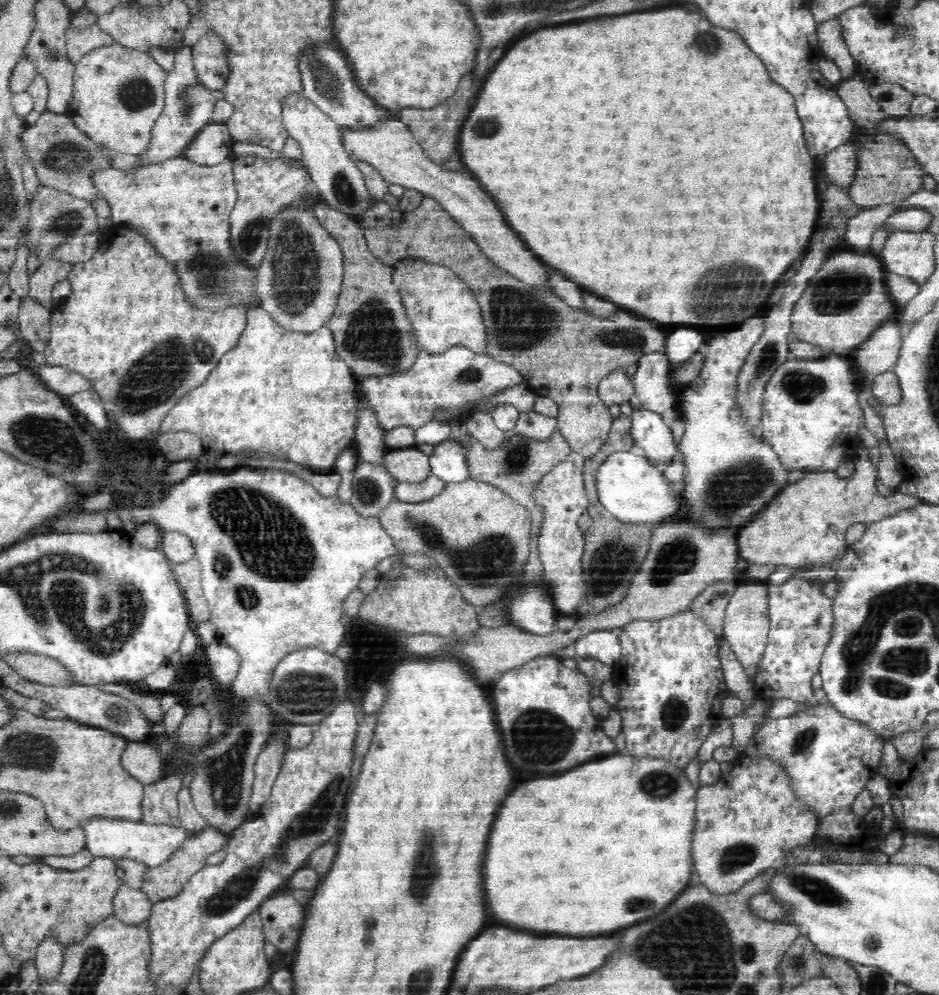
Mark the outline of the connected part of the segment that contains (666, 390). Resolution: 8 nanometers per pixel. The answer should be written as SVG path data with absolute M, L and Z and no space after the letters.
M665 350L648 353L638 360L632 379L643 410L661 414L676 402L671 375L674 366Z

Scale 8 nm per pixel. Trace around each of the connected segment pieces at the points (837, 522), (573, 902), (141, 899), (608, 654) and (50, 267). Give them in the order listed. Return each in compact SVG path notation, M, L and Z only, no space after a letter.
M864 446L858 452L858 458L854 460L855 473L850 477L841 478L835 472L815 472L788 483L751 525L738 531L739 557L748 560L749 564L797 568L807 565L828 566L840 550L846 548L844 537L852 524L860 522L875 525L884 518L922 503L919 498L896 491L898 504L894 508L895 495L879 494L875 485L878 479L877 465L870 462Z
M624 751L612 754L604 760L586 762L584 766L578 766L576 770L570 770L568 774L562 774L556 778L538 778L518 786L504 800L504 806L498 812L498 818L492 826L492 834L488 840L486 862L484 862L484 890L486 890L486 902L490 910L508 928L534 930L540 934L558 934L558 936L600 936L600 934L616 932L626 926L632 927L660 914L693 883L693 862L688 852L691 852L692 834L694 822L696 822L696 792L683 770L672 762L664 759L633 757Z
M124 882L118 887L112 900L114 916L128 925L148 920L152 905L152 901L148 899L148 895L144 891L132 889L132 887L124 885Z
M599 629L582 636L573 646L578 657L595 658L612 666L621 655L618 635L618 632L612 633L610 629Z
M44 261L29 277L30 297L36 299L40 305L52 310L52 290L56 284L63 281L72 270L72 263L66 261Z

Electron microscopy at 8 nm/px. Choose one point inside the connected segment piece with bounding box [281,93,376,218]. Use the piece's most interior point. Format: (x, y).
(337, 178)

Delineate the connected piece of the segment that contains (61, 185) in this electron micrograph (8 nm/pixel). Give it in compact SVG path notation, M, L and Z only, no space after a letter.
M52 112L41 113L40 117L33 125L26 126L21 133L21 143L25 146L26 154L33 162L33 166L39 182L44 186L64 191L73 197L87 200L89 203L101 198L100 191L96 189L96 185L92 184L92 172L96 170L106 170L110 168L110 159L106 154L106 150L92 138L88 137L88 133L76 128L73 118L68 114L54 114Z

